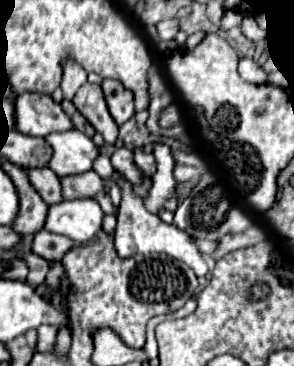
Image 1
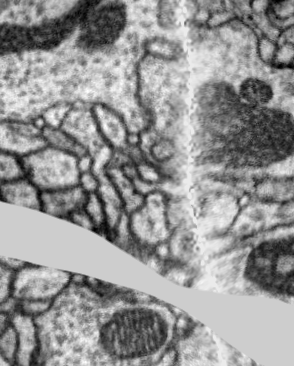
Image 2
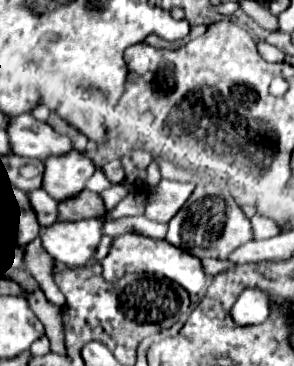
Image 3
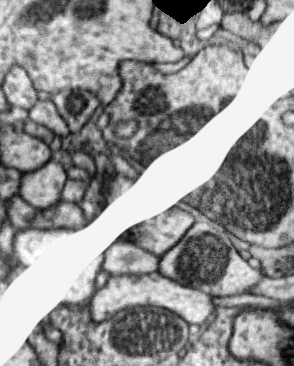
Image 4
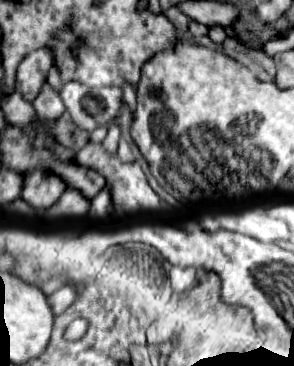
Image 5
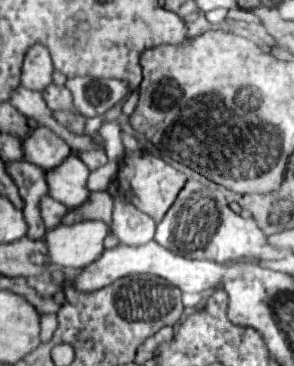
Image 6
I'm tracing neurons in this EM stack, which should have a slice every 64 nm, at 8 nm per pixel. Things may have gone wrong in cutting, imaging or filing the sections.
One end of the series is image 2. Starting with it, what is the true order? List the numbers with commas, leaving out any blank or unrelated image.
2, 1, 3, 4, 6, 5

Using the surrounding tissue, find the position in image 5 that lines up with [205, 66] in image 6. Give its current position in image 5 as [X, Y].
[204, 88]

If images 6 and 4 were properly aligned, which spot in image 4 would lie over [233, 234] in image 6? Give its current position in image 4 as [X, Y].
[239, 276]

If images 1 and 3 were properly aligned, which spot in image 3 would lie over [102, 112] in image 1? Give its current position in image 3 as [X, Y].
[95, 124]

